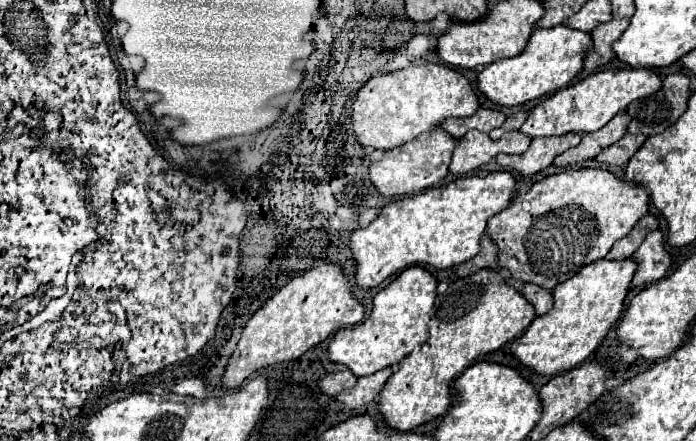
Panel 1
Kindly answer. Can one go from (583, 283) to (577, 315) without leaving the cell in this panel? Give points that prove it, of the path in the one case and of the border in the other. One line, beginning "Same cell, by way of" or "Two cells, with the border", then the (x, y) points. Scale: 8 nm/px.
Same cell, by way of (583, 313)

